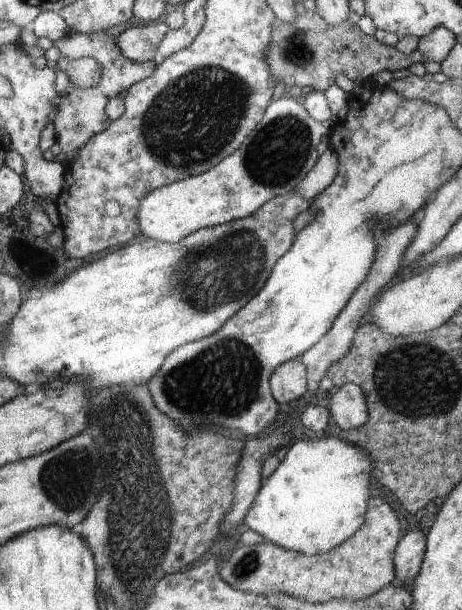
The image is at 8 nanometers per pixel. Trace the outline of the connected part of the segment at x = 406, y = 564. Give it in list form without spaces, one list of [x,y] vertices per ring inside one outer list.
[[[417,529],[402,536],[394,552],[396,583],[407,587],[418,576],[426,552],[426,531]]]

